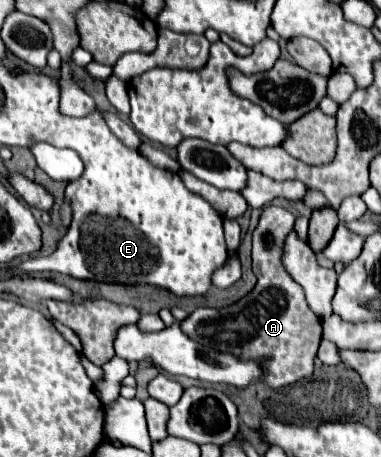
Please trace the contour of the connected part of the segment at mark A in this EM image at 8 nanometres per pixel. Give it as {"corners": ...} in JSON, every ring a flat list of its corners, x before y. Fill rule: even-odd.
{"corners":[[280,206,264,208,252,232,252,266,258,278,254,290,224,308,200,306,180,322,184,334,208,348,232,352,232,356,240,356,242,360,260,360,260,364,264,364,264,358,270,358,266,370,268,378,262,380,268,388,288,386,312,376,314,356,322,340,320,318,310,310,304,290,292,280,282,264,284,240,294,228,294,220,296,218]]}

